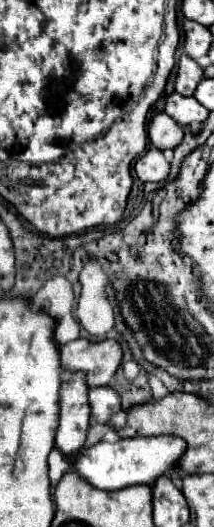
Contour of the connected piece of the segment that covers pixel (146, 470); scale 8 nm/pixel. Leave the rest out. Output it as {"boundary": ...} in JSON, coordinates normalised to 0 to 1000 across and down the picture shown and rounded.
{"boundary":[[[748,825],[748,829],[617,829],[617,833],[561,833],[533,841],[467,837],[411,852],[383,852],[336,879],[336,890],[421,920],[449,928],[570,928],[607,920],[710,920],[729,905],[748,901],[804,901],[813,882],[860,860],[869,841],[841,829],[813,825]]]}

